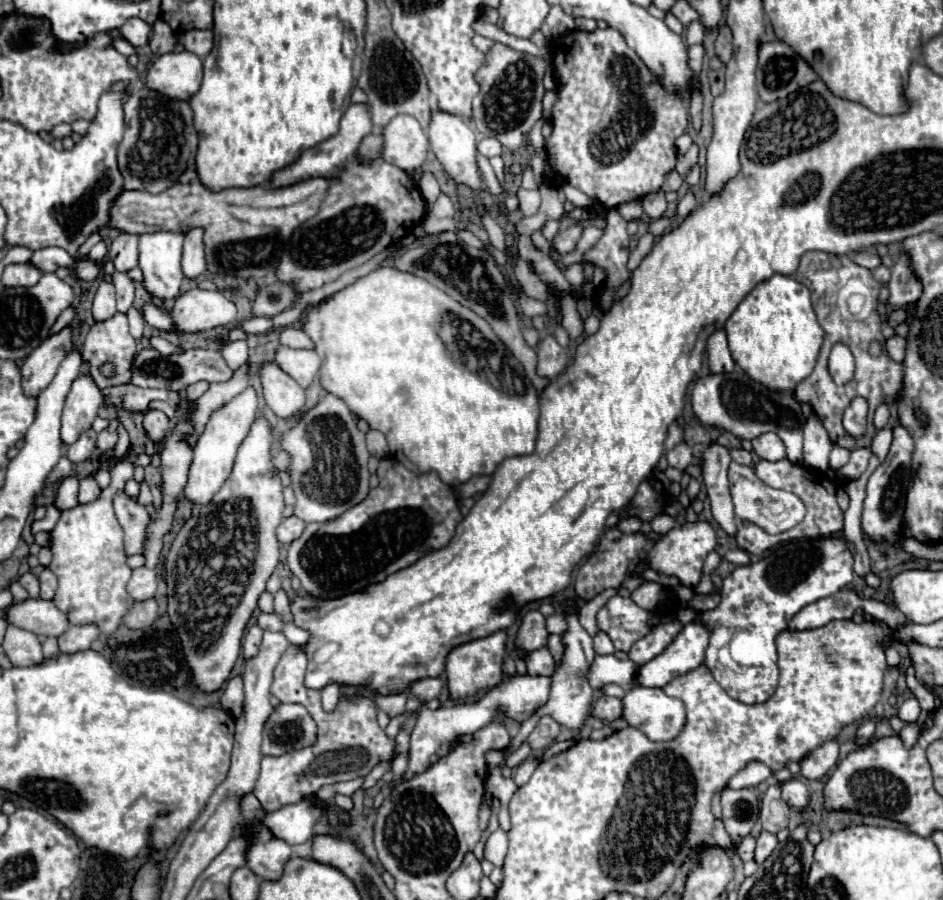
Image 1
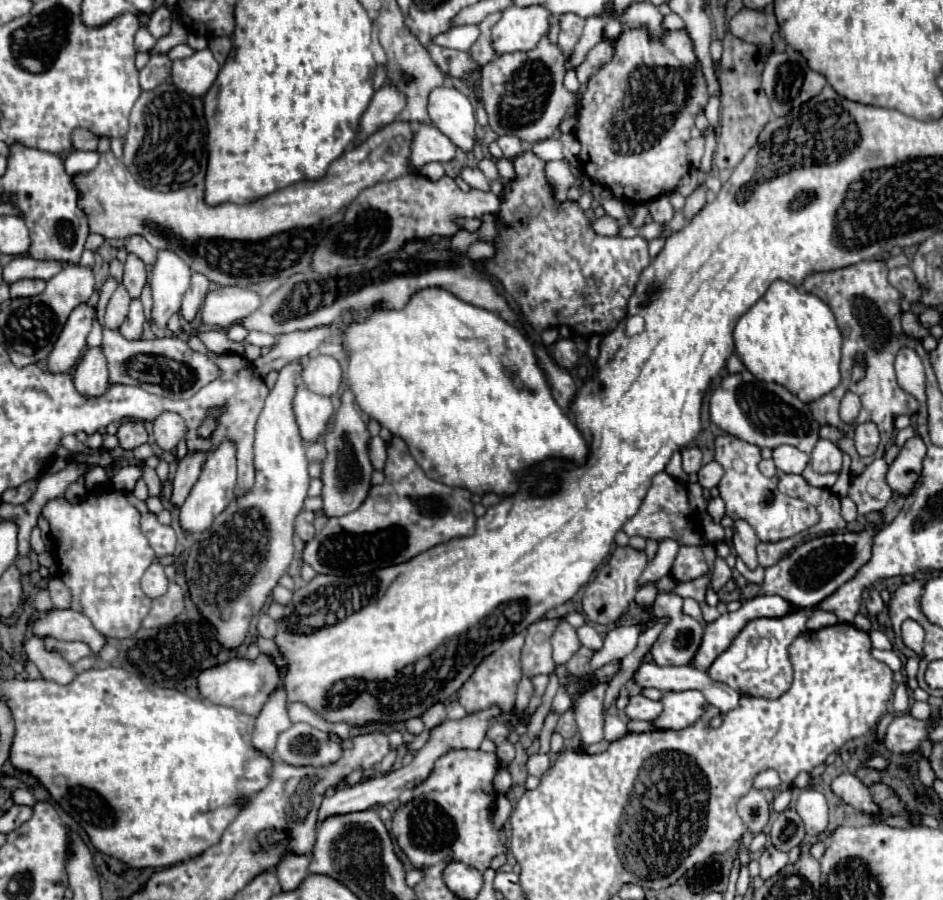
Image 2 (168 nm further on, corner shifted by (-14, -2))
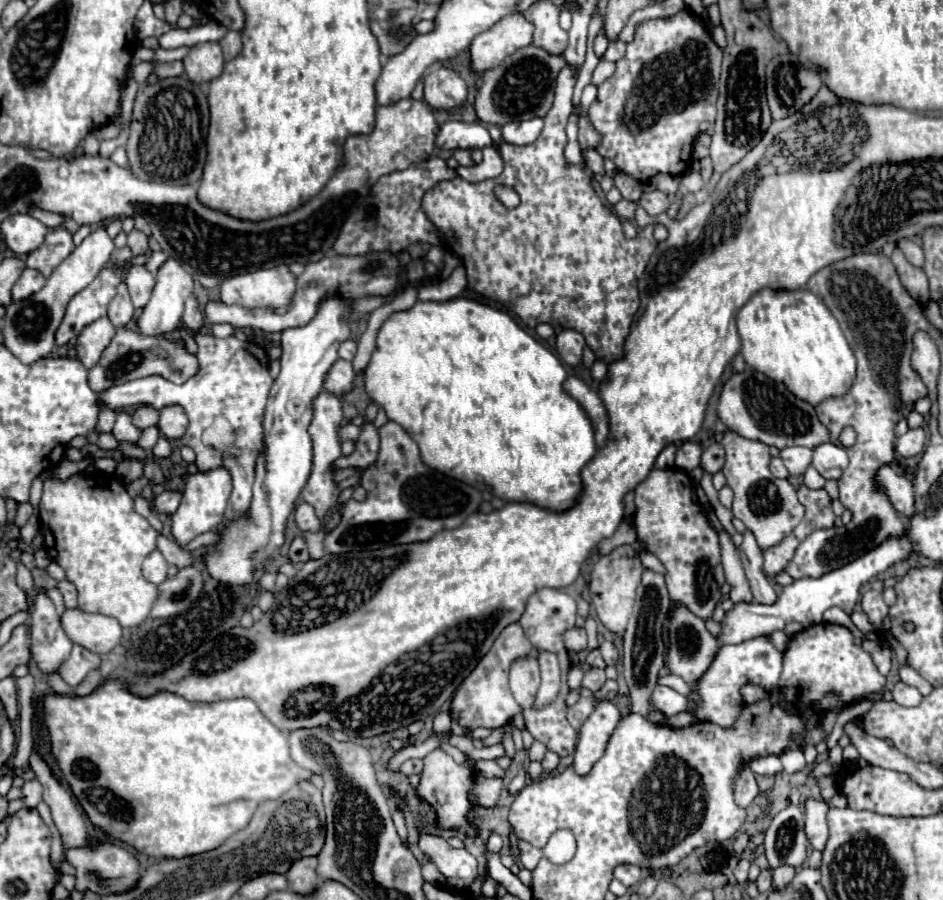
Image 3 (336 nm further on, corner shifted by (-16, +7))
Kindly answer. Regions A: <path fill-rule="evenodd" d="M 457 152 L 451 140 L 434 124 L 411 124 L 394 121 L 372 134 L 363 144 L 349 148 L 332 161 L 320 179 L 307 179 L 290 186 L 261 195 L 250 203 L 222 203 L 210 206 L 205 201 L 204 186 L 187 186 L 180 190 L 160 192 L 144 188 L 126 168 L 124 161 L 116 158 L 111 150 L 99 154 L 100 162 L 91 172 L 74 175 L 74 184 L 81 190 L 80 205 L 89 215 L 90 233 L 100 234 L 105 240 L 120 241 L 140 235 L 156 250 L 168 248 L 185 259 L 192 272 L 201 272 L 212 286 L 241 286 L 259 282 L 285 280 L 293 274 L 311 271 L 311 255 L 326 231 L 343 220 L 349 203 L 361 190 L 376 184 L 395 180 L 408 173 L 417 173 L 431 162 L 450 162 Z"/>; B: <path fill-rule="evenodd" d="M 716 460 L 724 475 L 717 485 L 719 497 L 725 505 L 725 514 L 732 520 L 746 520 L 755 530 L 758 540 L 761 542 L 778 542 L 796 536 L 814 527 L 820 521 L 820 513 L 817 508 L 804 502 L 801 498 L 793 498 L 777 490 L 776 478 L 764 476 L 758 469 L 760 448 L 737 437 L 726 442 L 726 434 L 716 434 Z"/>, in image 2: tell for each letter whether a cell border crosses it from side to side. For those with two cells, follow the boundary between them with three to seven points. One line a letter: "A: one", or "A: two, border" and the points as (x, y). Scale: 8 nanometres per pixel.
A: two, border (412, 124), (408, 164), (417, 171)
B: one

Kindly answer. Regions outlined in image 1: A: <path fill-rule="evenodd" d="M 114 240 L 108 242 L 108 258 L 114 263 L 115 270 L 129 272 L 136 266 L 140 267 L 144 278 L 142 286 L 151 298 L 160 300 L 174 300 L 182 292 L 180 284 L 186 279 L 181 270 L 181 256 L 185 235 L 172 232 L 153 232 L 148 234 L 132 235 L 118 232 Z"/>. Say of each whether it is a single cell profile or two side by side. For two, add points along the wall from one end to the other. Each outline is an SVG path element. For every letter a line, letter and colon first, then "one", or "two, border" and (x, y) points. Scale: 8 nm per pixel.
A: two, border (139, 236), (138, 251), (139, 265)

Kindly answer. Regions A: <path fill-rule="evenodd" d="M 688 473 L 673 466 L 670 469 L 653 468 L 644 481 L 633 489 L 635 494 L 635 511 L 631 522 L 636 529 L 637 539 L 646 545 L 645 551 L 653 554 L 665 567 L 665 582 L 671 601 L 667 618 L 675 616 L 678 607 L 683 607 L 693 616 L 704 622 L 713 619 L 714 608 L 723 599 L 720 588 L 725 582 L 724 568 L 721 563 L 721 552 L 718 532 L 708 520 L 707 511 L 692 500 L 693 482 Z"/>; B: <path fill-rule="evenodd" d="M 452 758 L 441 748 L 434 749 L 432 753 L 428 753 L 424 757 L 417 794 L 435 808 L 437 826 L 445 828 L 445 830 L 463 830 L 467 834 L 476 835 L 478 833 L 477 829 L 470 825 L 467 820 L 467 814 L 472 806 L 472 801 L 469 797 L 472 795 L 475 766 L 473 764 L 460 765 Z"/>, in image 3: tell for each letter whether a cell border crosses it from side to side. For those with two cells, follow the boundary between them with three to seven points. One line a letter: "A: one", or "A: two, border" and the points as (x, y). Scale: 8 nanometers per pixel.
A: one
B: one

